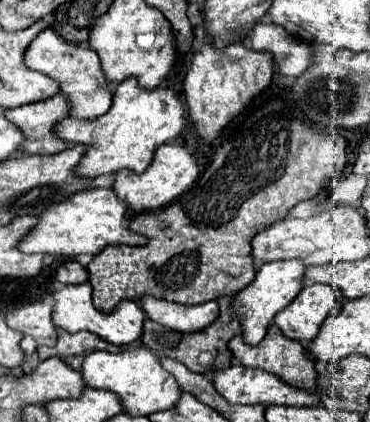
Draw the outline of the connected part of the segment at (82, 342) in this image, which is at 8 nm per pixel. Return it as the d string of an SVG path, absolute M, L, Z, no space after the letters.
M58 329L58 343L54 347L38 347L40 361L44 361L48 357L60 357L66 365L70 365L72 369L78 369L78 371L80 371L86 355L90 355L92 351L116 353L118 347L112 343L106 343L104 339L100 339L94 333L86 333L86 331L68 333L64 329Z

